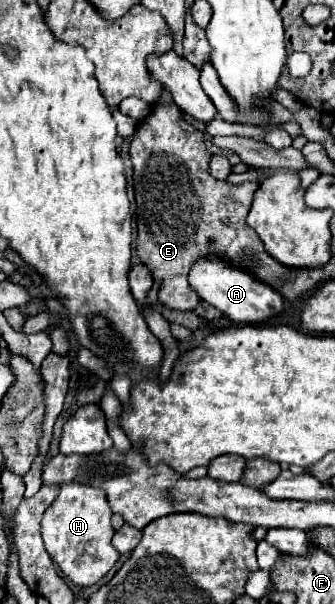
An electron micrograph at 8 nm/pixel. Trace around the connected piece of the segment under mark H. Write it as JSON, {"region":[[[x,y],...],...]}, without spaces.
{"region":[[[62,483],[56,501],[46,509],[42,519],[42,539],[48,555],[60,571],[78,587],[98,583],[118,561],[120,553],[112,547],[110,539],[114,529],[110,525],[110,505],[102,489],[86,487],[80,483]]]}

